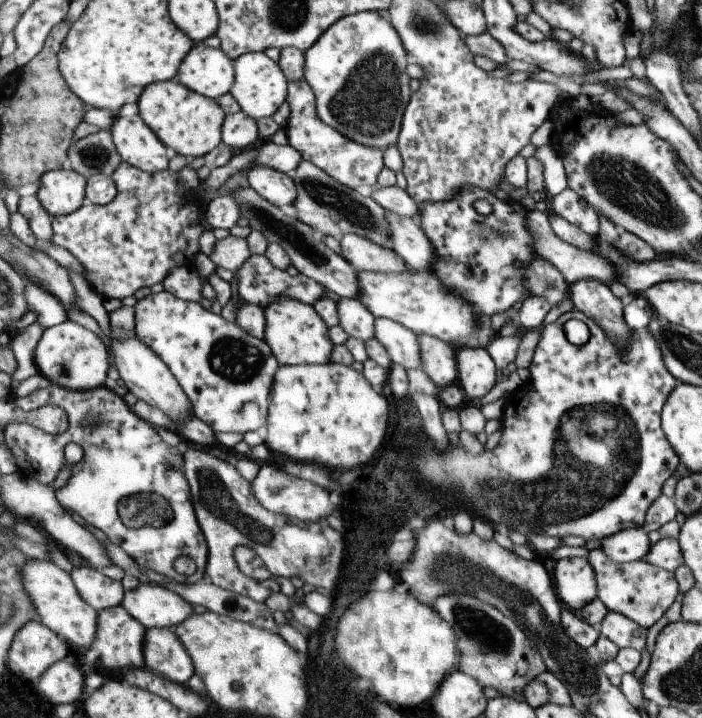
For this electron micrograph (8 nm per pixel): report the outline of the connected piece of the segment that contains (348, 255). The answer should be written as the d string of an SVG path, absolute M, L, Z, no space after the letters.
M349 234L341 238L340 244L342 247L341 255L359 271L376 271L381 273L405 273L410 268L406 266L403 260L397 258L397 253L391 249L385 249L378 246L376 243L369 241L367 238L360 235Z

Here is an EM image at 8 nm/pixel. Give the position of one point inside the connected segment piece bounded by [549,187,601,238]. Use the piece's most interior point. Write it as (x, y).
(568, 204)

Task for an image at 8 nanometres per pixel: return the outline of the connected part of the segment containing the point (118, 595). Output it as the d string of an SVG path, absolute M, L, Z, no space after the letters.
M81 566L81 568L74 568L71 574L82 597L97 610L119 607L123 603L126 596L123 584L111 580L100 569Z

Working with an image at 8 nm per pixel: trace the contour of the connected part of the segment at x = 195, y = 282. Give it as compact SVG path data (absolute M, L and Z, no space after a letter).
M191 268L174 269L163 282L164 289L173 296L185 301L200 303L205 279Z

